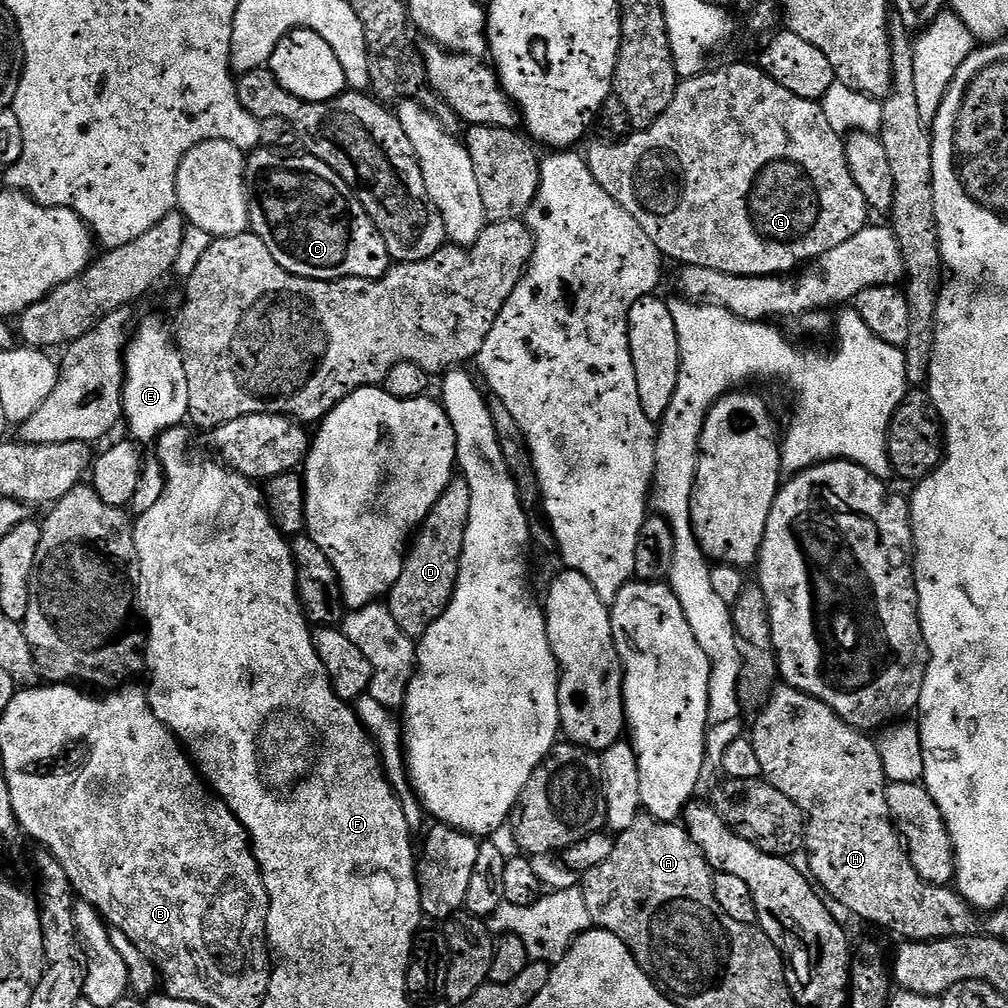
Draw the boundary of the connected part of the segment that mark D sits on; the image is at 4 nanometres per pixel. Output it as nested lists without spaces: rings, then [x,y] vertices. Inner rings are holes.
[[[454,478],[411,541],[408,555],[404,558],[402,574],[386,597],[386,606],[390,614],[394,614],[394,622],[402,626],[407,636],[424,636],[426,630],[430,630],[430,626],[438,622],[438,618],[452,601],[452,595],[456,592],[456,579],[460,573],[471,497],[472,491],[467,482],[462,478]]]

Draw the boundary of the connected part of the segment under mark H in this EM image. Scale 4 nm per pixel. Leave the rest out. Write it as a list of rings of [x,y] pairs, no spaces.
[[[787,686],[774,687],[756,717],[756,725],[750,728],[750,739],[758,753],[762,777],[782,790],[782,794],[804,812],[807,820],[806,852],[812,855],[808,860],[812,867],[810,876],[825,893],[829,892],[827,895],[831,899],[842,902],[857,921],[865,920],[868,924],[889,928],[908,942],[971,936],[977,931],[977,913],[971,907],[961,906],[959,892],[948,886],[928,884],[918,870],[914,870],[908,849],[890,814],[890,782],[882,770],[882,754],[878,754],[876,740],[868,737],[871,735],[867,731],[851,728],[834,714],[834,710],[830,710],[830,706],[826,706],[826,702]]]

